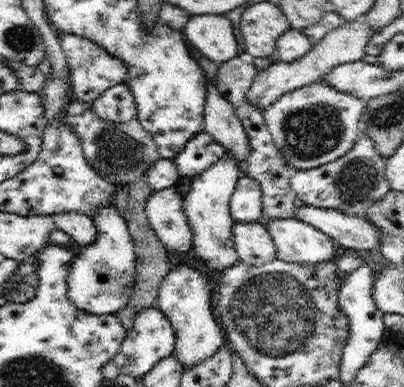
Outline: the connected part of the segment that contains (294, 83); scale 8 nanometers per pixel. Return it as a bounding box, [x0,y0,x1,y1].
[247,19,379,112]

